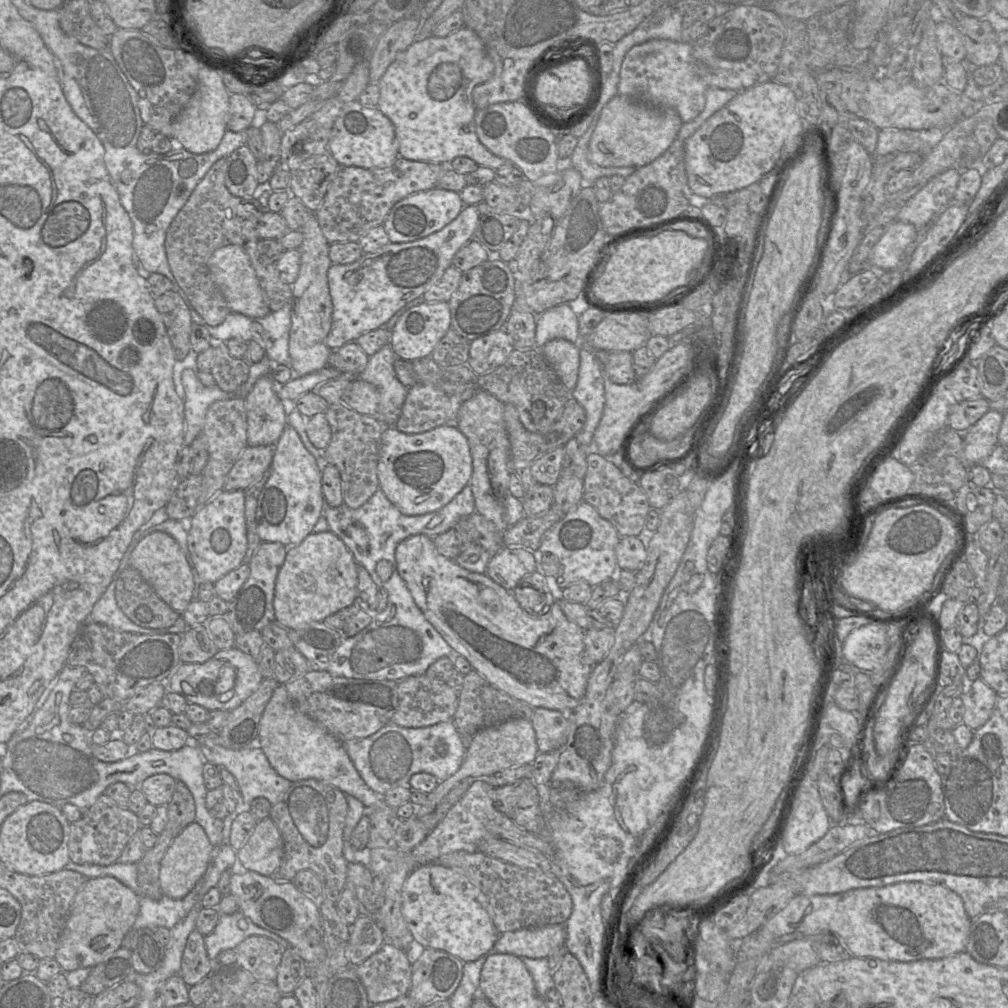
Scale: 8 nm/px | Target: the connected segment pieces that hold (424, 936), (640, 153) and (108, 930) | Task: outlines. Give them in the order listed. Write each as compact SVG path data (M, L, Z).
M431 863L416 867L402 886L402 916L414 940L424 948L445 951L463 962L474 961L487 955L499 937L487 912L486 896L463 874L453 869Z
M615 95L602 109L589 141L588 160L601 167L640 168L664 154L677 138L683 122L674 109L658 109Z
M112 876L88 879L74 897L54 956L62 972L92 968L119 949L138 916L139 902L133 890Z

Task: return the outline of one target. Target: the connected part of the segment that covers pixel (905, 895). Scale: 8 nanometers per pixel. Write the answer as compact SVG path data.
M899 882L835 895L797 894L764 926L775 937L794 932L805 936L831 933L857 958L913 962L941 959L964 952L971 924L962 898L944 885Z

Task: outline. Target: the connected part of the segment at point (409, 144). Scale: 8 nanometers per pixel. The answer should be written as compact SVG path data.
M466 26L445 37L419 36L401 52L378 82L380 89L378 108L395 127L399 156L411 161L442 165L449 165L454 158L465 156L475 161L478 166L490 167L493 170L513 165L509 160L489 151L480 142L476 132L474 117L477 109L472 99L472 92L477 85L493 76L494 69L495 65L483 41Z

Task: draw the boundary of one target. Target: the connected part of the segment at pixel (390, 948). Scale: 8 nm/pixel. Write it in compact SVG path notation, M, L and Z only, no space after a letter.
M390 943L356 967L370 1004L380 1004L408 994L412 981L406 952Z

